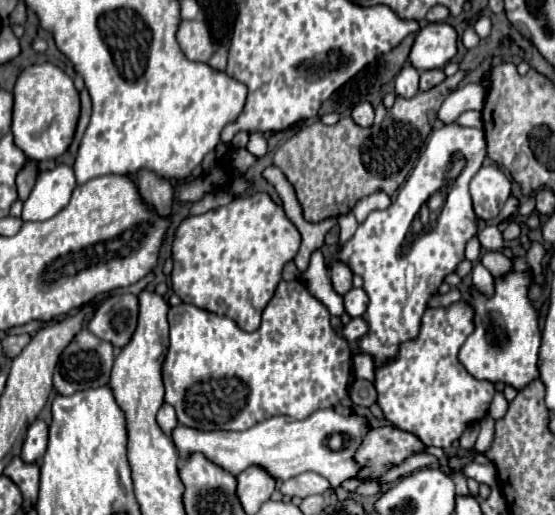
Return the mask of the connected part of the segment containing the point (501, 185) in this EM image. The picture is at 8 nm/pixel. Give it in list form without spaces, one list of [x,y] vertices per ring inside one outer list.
[[[481,166],[471,180],[473,210],[479,220],[495,220],[511,196],[511,180],[497,166]]]

